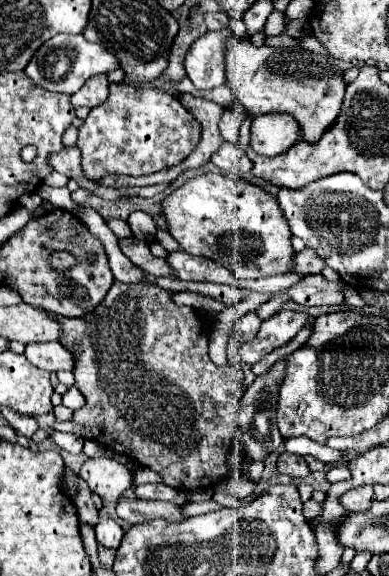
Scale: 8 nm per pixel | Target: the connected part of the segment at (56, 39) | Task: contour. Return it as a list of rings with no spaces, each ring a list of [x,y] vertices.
[[[57,34],[49,42],[45,42],[45,46],[41,46],[41,50],[37,50],[37,54],[33,56],[33,62],[29,62],[25,72],[39,86],[71,96],[91,76],[109,74],[117,68],[119,68],[119,60],[109,50],[105,50],[105,46],[85,40],[83,34]]]

